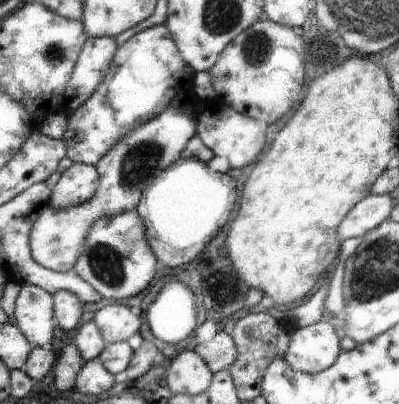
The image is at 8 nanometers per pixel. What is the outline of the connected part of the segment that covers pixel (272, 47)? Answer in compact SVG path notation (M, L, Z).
M264 17L244 29L244 33L234 37L234 41L224 49L220 61L210 71L212 83L228 107L234 107L262 125L274 123L278 117L286 115L292 101L298 99L300 81L304 77L302 55L302 43L294 35L292 27L278 25Z

